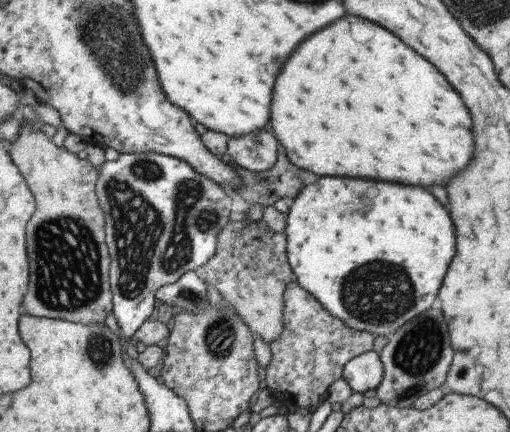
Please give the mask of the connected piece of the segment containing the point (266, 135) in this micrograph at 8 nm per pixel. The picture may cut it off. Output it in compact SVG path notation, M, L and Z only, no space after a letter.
M260 129L247 135L227 138L227 154L232 164L257 174L276 162L276 142L270 130Z

